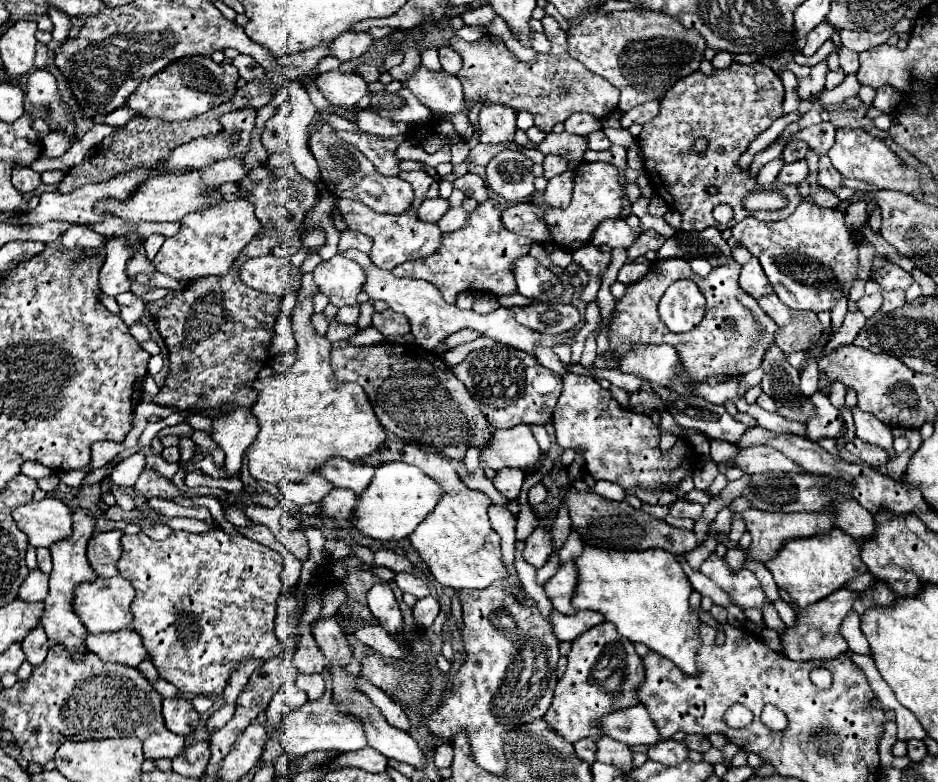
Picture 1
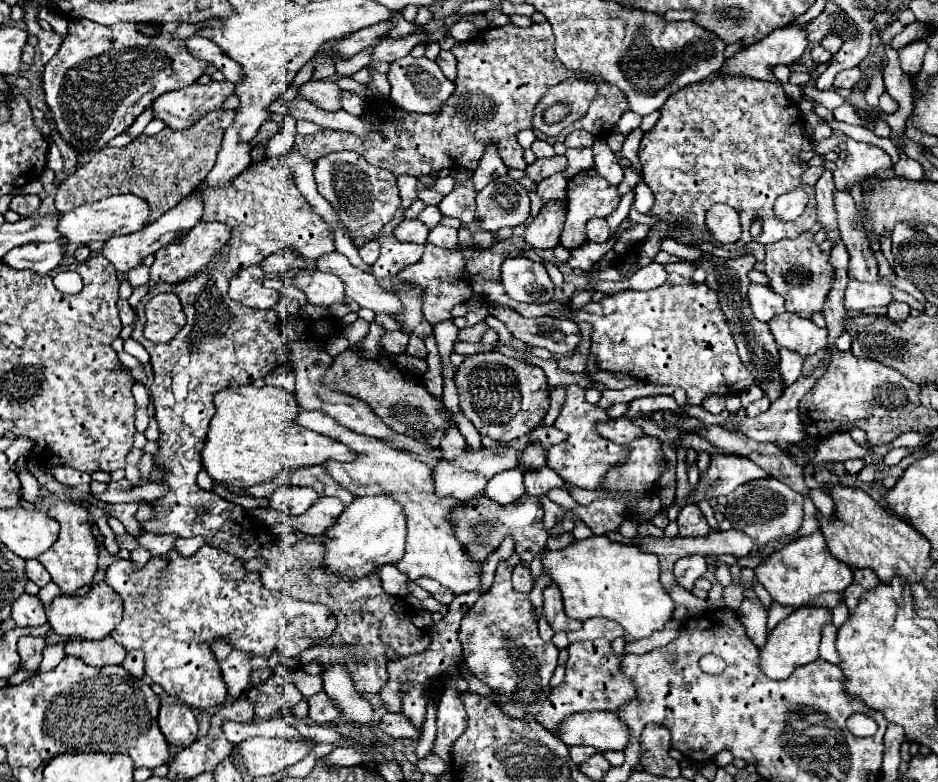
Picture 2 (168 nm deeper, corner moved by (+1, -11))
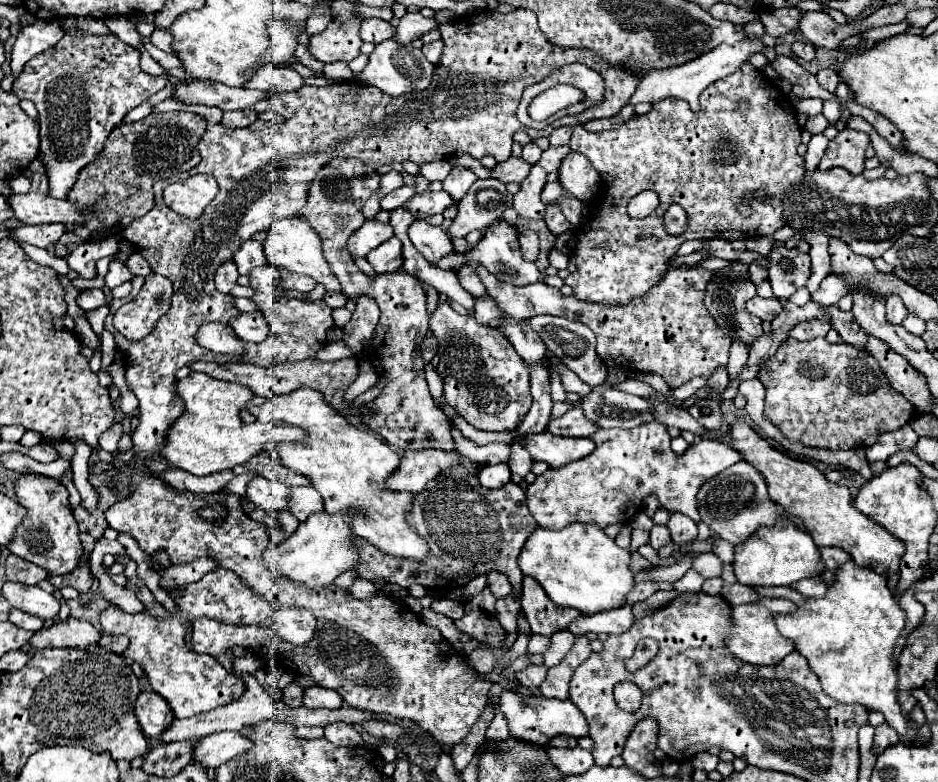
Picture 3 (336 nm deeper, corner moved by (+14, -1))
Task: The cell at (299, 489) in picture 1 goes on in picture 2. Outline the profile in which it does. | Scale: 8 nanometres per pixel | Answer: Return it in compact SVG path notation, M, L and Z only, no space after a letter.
M283 485L271 495L269 503L287 517L295 517L305 513L311 507L311 503L315 503L315 499L319 499L319 495L315 495L315 491L311 491L309 487Z

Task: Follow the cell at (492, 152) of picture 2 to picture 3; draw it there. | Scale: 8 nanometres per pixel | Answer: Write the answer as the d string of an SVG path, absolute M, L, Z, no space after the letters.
M454 167L450 171L450 175L442 181L442 185L444 185L444 191L454 199L454 203L458 203L468 193L468 189L472 187L474 181L476 181L476 175L472 171L462 169L462 167Z

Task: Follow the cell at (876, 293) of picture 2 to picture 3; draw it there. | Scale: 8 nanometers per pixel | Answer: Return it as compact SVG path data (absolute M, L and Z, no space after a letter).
M828 275L828 277L820 283L818 291L812 293L812 301L818 303L818 305L836 305L838 299L848 293L846 289L848 289L848 287L846 287L846 283L844 283L840 277Z

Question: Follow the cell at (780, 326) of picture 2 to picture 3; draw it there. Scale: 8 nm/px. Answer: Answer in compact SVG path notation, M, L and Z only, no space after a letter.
M814 319L814 321L804 321L800 325L796 325L790 331L790 337L798 339L798 341L810 341L816 337L826 337L826 333L830 331L830 321L828 319Z

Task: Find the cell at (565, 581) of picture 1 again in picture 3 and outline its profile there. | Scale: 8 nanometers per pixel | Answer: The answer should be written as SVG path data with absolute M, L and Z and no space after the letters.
M524 577L524 591L522 591L522 611L530 621L532 633L540 633L550 637L556 631L562 631L568 627L570 621L574 621L580 613L578 609L564 609L558 607L546 597L544 589L538 585L538 581Z

